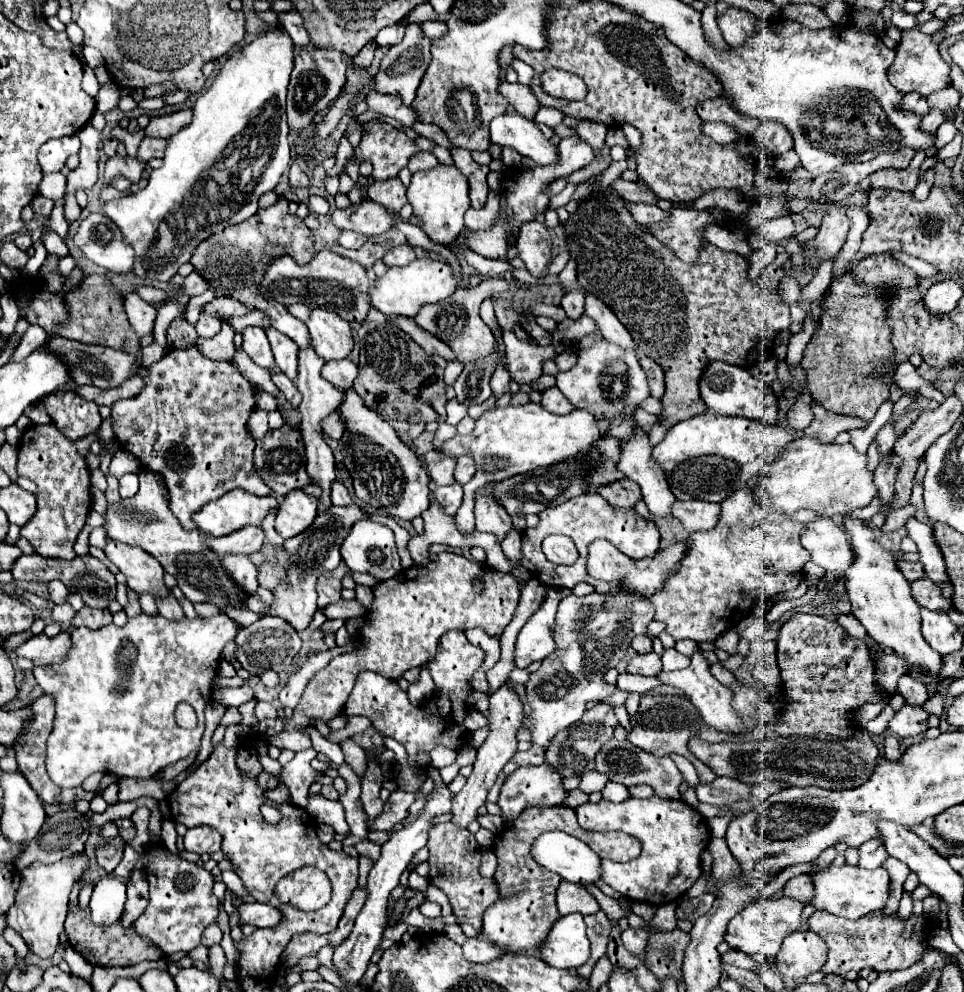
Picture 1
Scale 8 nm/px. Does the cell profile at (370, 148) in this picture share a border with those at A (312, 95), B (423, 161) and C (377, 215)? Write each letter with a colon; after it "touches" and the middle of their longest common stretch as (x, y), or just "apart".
A: apart
B: touches (410, 157)
C: apart

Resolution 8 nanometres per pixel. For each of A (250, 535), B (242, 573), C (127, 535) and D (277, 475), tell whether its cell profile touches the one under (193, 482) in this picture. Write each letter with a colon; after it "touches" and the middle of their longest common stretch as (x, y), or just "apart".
A: apart
B: apart
C: touches (168, 499)
D: touches (258, 471)

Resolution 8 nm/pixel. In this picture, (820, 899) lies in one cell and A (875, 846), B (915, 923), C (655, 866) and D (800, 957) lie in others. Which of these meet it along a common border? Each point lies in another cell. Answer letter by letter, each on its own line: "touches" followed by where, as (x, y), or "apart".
A: touches (869, 868)
B: touches (846, 917)
C: apart
D: apart

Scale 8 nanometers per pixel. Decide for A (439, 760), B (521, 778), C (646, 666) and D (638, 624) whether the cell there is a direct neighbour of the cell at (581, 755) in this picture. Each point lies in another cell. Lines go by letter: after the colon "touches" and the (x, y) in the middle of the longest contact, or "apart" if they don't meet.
A: apart
B: touches (553, 770)
C: apart
D: touches (566, 729)

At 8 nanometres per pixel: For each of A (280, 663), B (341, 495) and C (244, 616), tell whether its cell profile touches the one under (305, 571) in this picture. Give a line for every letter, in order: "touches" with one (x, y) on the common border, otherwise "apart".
A: touches (283, 619)
B: touches (343, 506)
C: touches (254, 611)

